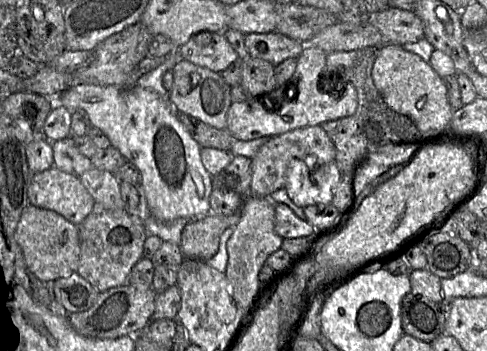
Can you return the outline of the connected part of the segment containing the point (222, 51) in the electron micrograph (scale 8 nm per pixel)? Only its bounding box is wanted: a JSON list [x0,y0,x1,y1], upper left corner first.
[178,32,239,72]

